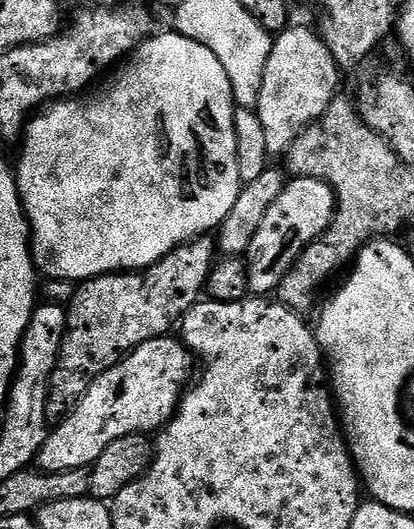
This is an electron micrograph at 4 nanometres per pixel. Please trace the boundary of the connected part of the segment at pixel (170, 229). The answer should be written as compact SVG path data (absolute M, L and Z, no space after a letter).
M154 33L145 43L134 48L129 58L114 73L114 80L103 91L98 91L95 95L87 94L86 100L82 100L82 97L70 97L51 102L26 124L24 138L20 143L22 156L19 157L18 163L16 162L18 196L26 220L30 222L30 253L34 257L35 268L47 280L85 281L95 279L98 275L143 271L145 267L151 267L156 261L172 253L172 249L176 249L182 243L217 232L228 217L228 213L232 213L232 205L236 205L236 197L240 197L244 186L240 168L236 165L236 104L232 85L228 81L228 73L224 73L224 65L220 65L212 49L204 49L200 41L192 41L177 33Z

